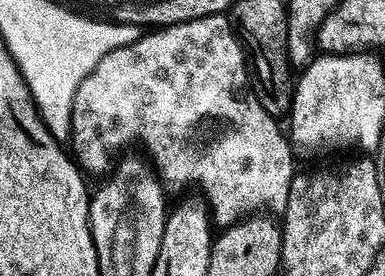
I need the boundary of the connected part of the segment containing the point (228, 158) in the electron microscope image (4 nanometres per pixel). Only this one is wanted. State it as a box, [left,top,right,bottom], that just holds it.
[71,16,295,228]

